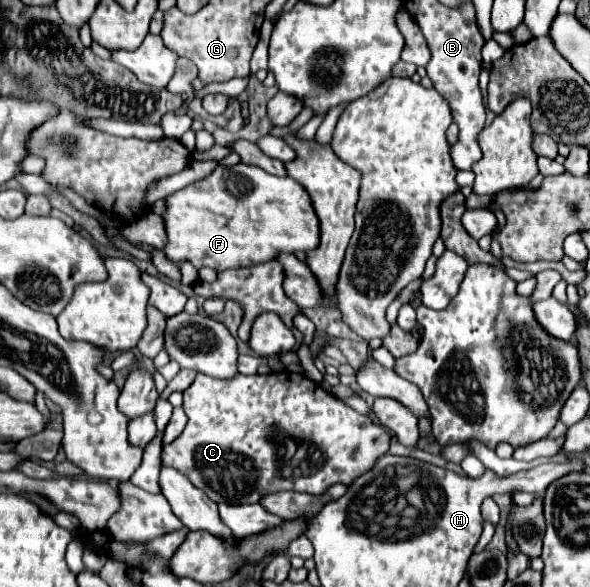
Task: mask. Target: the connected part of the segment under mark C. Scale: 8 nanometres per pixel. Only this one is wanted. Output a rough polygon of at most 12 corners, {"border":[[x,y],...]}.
{"border":[[198,373],[162,447],[214,503],[350,485],[382,425],[306,375]]}

